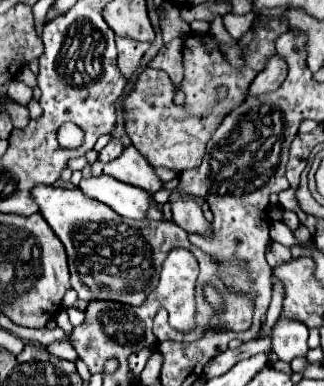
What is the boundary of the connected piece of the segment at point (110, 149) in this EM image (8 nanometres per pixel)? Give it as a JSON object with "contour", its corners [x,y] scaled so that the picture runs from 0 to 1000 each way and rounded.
{"contour":[[[349,358],[349,363],[312,389],[306,415],[312,415],[312,420],[343,420],[343,415],[367,409],[373,394],[380,394],[380,373],[373,373],[373,363],[355,363],[355,358]]]}

